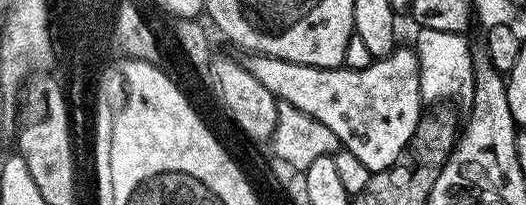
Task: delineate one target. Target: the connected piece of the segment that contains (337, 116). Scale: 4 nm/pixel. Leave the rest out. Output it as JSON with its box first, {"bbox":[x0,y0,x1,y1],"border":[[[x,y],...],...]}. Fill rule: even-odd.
{"bbox":[243,48,422,171],"border":[[[397,48],[389,57],[373,60],[370,67],[365,69],[350,69],[341,67],[339,69],[323,69],[322,67],[310,67],[302,63],[290,63],[277,57],[265,57],[263,55],[248,55],[243,58],[244,68],[276,96],[277,102],[285,101],[298,111],[318,119],[325,127],[330,127],[334,135],[338,135],[341,146],[349,149],[366,167],[373,171],[388,169],[399,158],[400,153],[410,143],[418,123],[422,106],[420,106],[420,57],[412,54],[410,50]]]}

